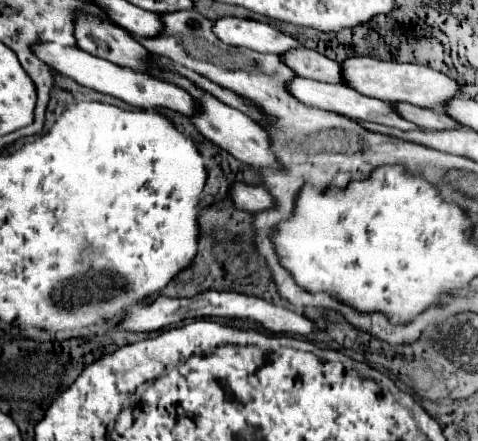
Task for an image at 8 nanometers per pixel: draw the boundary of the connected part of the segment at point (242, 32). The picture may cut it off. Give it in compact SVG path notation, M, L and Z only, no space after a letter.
M220 18L214 24L214 34L218 34L218 38L228 46L244 46L256 52L286 54L302 48L302 44L292 36L274 30L264 22L246 18Z

